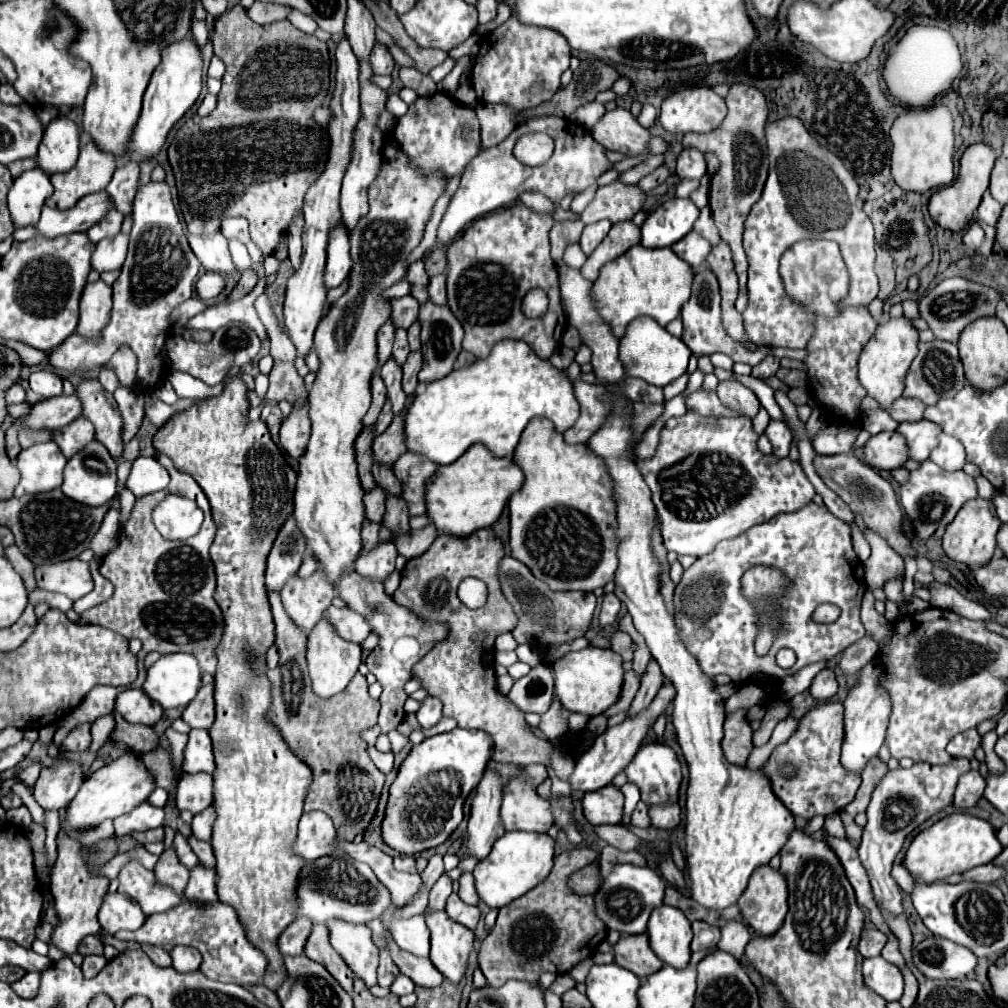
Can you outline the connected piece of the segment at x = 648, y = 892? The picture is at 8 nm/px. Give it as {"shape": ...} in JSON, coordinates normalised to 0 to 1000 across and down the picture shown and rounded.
{"shape":[[[616,856],[608,860],[604,870],[600,870],[594,882],[588,886],[590,908],[602,918],[604,924],[612,924],[616,928],[640,926],[646,904],[658,896],[658,886],[660,886],[660,872],[652,864],[644,860]]]}

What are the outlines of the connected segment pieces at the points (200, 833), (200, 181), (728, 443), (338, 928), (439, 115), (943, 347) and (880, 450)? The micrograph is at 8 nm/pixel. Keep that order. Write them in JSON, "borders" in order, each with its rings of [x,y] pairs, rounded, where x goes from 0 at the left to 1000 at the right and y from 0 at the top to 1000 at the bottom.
{"borders":[[[[207,801],[207,803],[203,803],[201,807],[197,807],[197,809],[191,811],[189,822],[191,822],[191,828],[193,828],[197,834],[207,834],[207,832],[209,832],[209,818],[211,818],[211,813],[213,813],[211,801]]],[[[237,3],[213,19],[211,47],[225,66],[215,106],[205,116],[191,114],[186,118],[168,144],[178,205],[189,231],[213,229],[213,219],[219,213],[243,215],[249,223],[249,237],[261,249],[261,257],[265,257],[273,251],[291,217],[301,209],[303,189],[318,174],[322,158],[326,158],[326,132],[311,120],[311,110],[326,94],[326,51],[320,41],[299,33],[287,21],[273,21],[269,25],[251,23]]],[[[680,410],[676,414],[668,414],[660,420],[658,428],[656,428],[656,439],[652,443],[652,449],[648,455],[644,457],[632,457],[634,461],[634,467],[640,471],[640,477],[648,489],[648,499],[650,499],[650,505],[652,505],[652,511],[654,511],[654,517],[656,517],[656,531],[660,535],[660,543],[662,547],[670,547],[672,551],[689,551],[689,553],[695,553],[695,551],[701,551],[709,545],[709,541],[717,535],[725,535],[725,533],[731,533],[735,529],[739,529],[741,525],[745,525],[747,521],[753,521],[753,519],[759,519],[763,517],[765,513],[769,513],[771,509],[783,509],[783,507],[789,507],[789,505],[795,505],[797,501],[801,501],[807,491],[809,491],[809,485],[807,481],[803,479],[801,471],[797,469],[795,461],[793,459],[787,459],[785,455],[769,455],[767,451],[757,451],[753,445],[751,445],[751,436],[753,432],[747,430],[747,424],[745,424],[745,416],[707,416],[707,414],[695,414],[695,412],[688,412],[688,410]]],[[[328,912],[324,920],[328,924],[328,938],[332,943],[364,979],[370,979],[374,975],[376,941],[368,934],[368,924],[362,918],[350,918],[338,912]]],[[[432,92],[428,96],[416,96],[406,110],[394,118],[392,138],[418,174],[436,170],[441,178],[449,178],[457,174],[475,152],[475,118],[469,108],[451,102],[451,98],[439,92]]],[[[939,338],[912,340],[912,350],[906,356],[906,360],[898,372],[896,392],[914,396],[920,402],[928,402],[932,396],[943,394],[943,384],[945,384],[945,392],[957,384],[957,372],[955,372],[955,362],[951,358],[949,342],[939,340]]],[[[878,428],[866,432],[856,443],[858,459],[866,465],[892,465],[900,457],[900,441],[898,434],[890,428]]]]}

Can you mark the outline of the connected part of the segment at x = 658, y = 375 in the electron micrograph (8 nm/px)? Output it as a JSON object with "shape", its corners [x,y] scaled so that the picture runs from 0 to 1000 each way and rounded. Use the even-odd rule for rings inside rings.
{"shape":[[[636,314],[624,320],[622,332],[616,336],[616,358],[620,360],[624,374],[634,374],[654,384],[660,384],[668,376],[676,374],[682,368],[684,354],[686,354],[684,344],[674,334],[664,332],[660,324],[656,324],[652,318],[644,314]]]}

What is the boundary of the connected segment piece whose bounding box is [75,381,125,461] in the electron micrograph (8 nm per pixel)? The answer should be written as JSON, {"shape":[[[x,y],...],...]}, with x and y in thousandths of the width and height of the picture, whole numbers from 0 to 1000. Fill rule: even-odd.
{"shape":[[[82,378],[74,392],[82,400],[82,414],[94,422],[94,434],[108,445],[114,457],[124,447],[122,438],[122,416],[110,390],[106,390],[98,378]]]}

